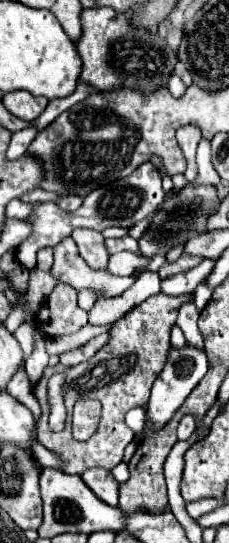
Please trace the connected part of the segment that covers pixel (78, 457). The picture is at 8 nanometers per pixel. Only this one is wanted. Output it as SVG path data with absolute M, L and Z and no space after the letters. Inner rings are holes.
M165 294L151 296L149 300L135 306L131 312L127 312L127 316L111 328L111 332L109 332L111 340L105 348L101 348L85 364L65 368L65 374L67 374L67 384L65 384L67 424L65 424L65 430L61 430L61 432L51 432L47 426L45 392L47 392L49 376L53 372L63 372L63 368L61 368L61 364L57 364L53 368L51 366L45 368L41 380L31 390L31 394L37 398L37 402L41 406L41 416L37 420L37 440L47 450L51 450L53 454L57 454L61 458L61 462L63 462L61 472L81 476L87 468L101 466L105 470L111 470L121 462L125 446L135 438L135 432L125 424L125 414L133 406L147 406L151 386L153 386L155 378L159 376L159 372L163 370L163 364L167 362L167 352L171 350L169 334L171 334L175 320L177 320L177 312L185 304L185 300L193 300L193 294L185 294L185 296L177 296L177 298L165 296ZM79 398L95 398L103 406L101 422L99 422L95 434L87 442L77 442L71 436L69 414L73 410L75 400L79 400Z

